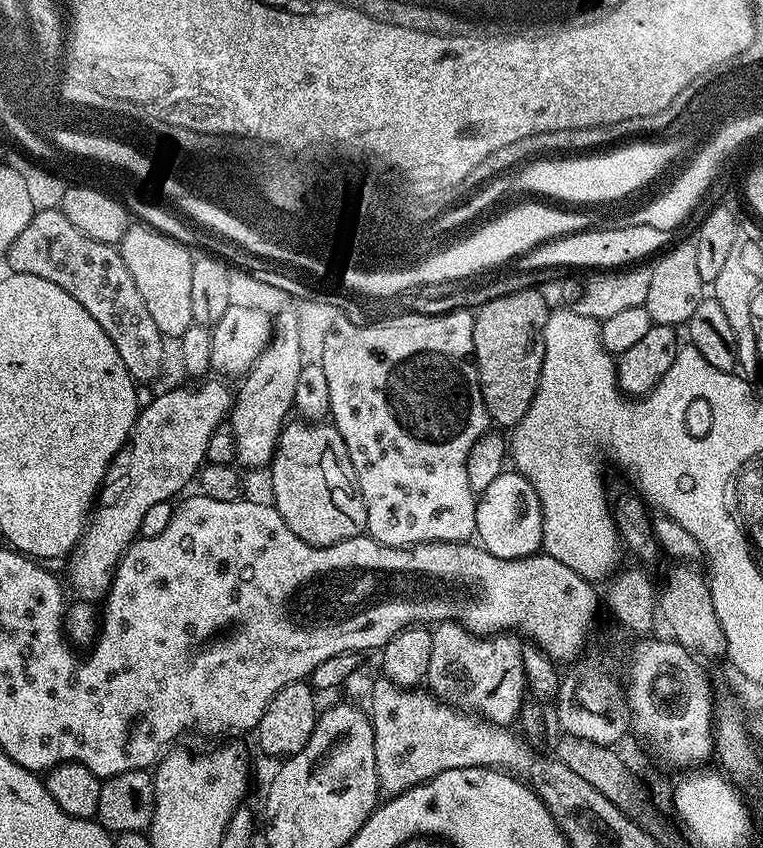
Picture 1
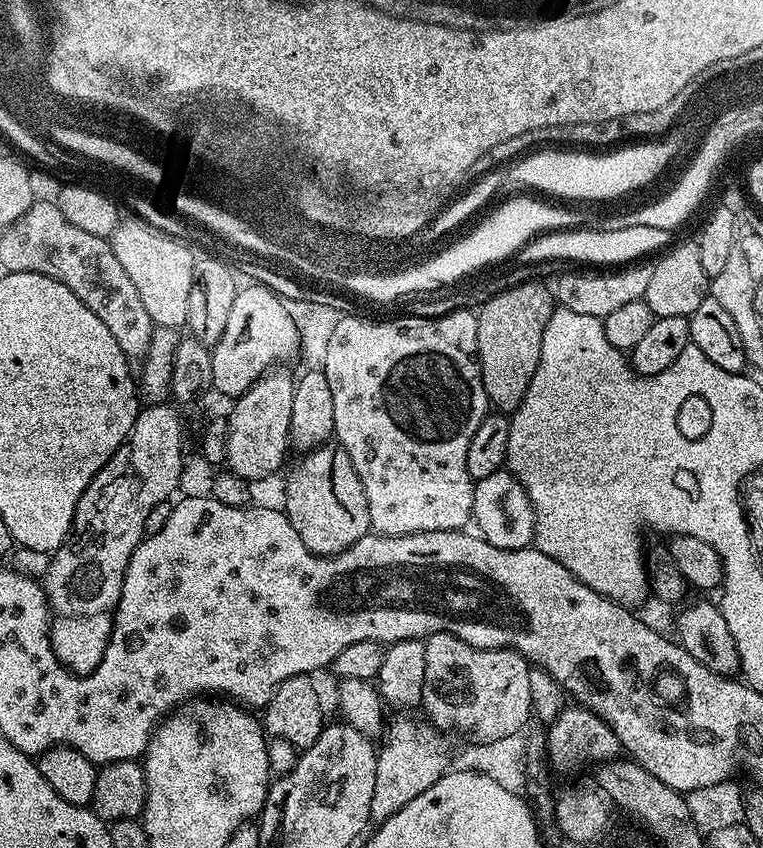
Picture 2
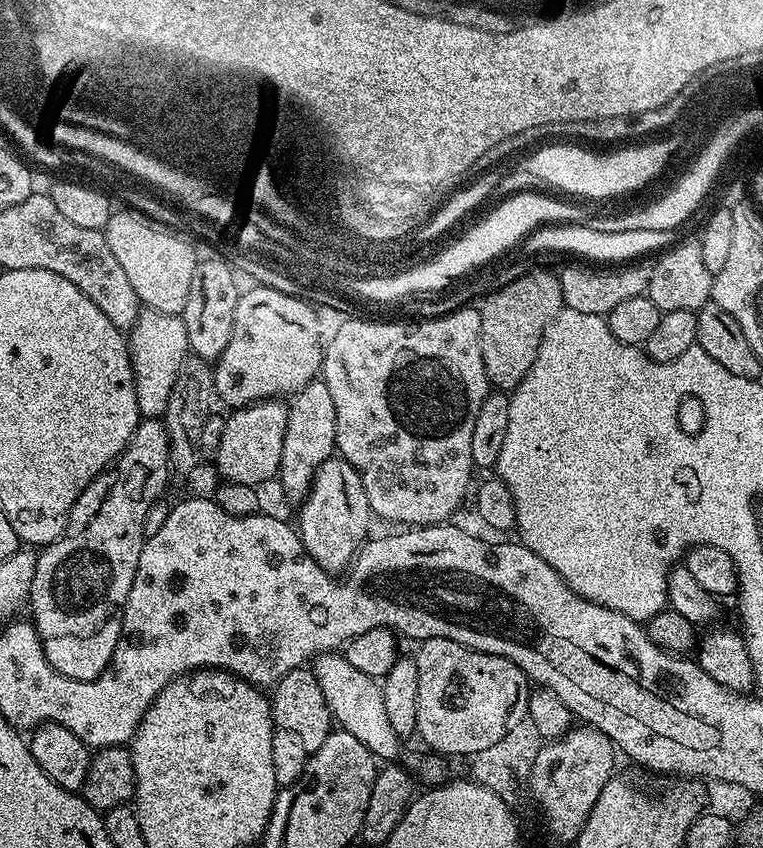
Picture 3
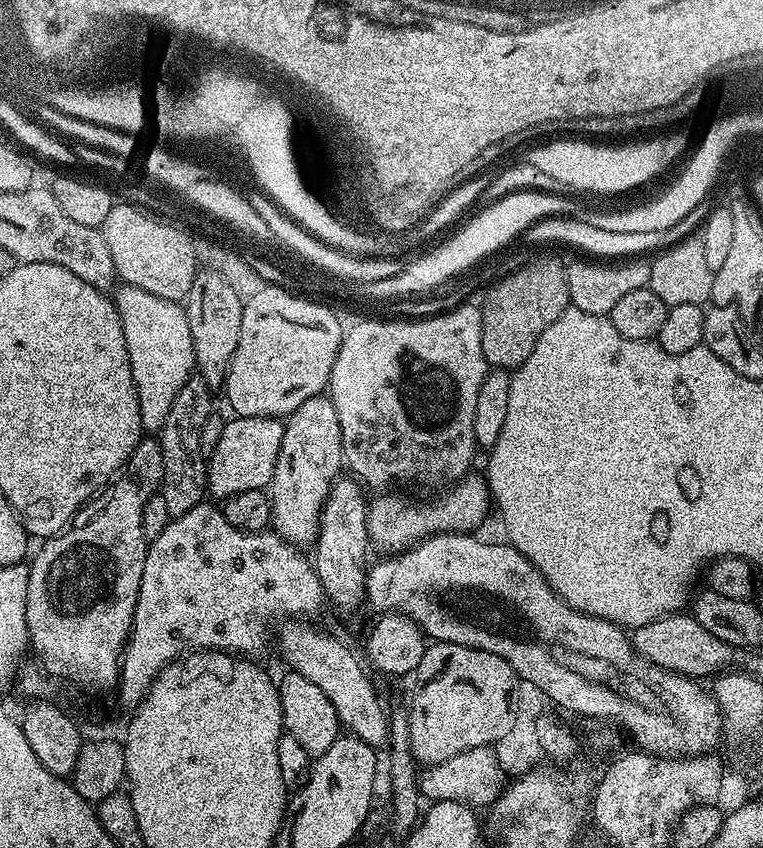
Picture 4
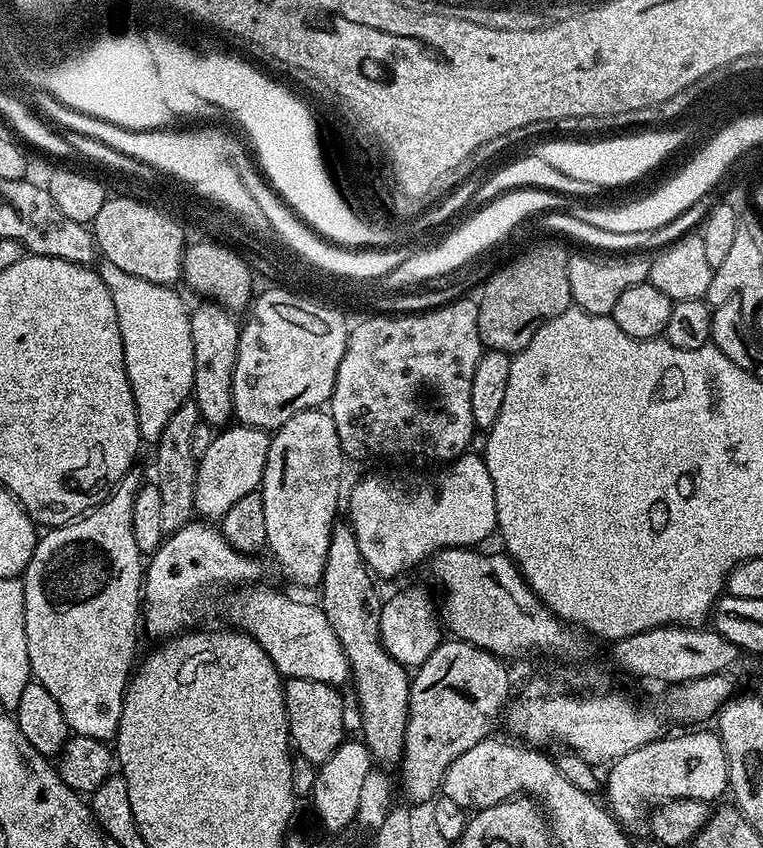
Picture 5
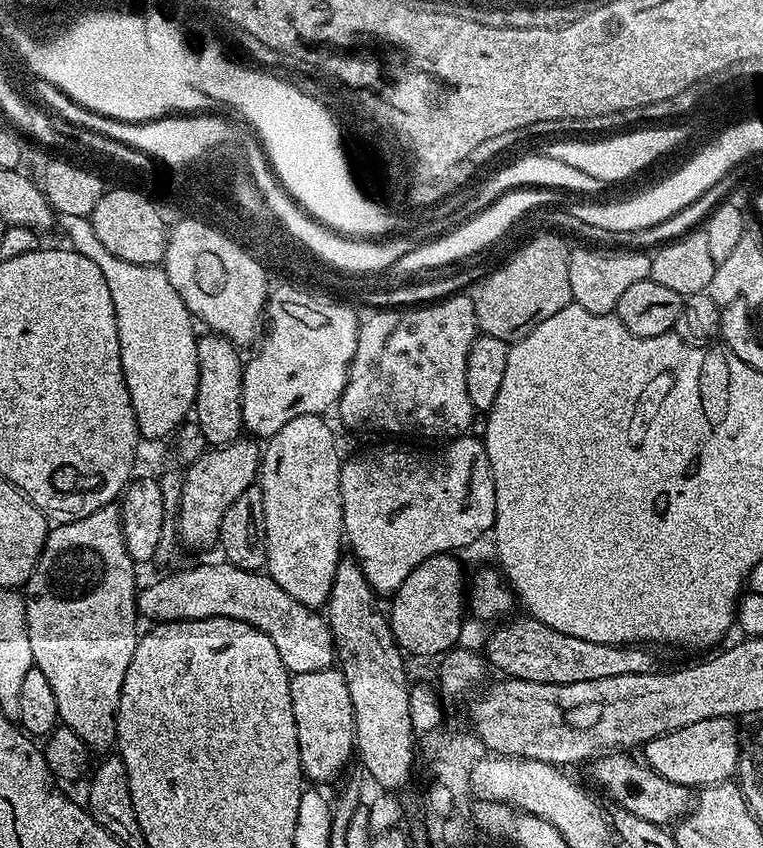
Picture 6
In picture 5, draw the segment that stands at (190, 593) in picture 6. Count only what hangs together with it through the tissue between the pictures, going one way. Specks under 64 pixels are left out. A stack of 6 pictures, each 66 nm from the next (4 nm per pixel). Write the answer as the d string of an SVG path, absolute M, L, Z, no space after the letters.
M250 586L228 604L228 616L235 629L244 631L259 642L275 668L285 679L309 678L341 687L351 677L351 664L325 612L315 603L296 601L270 588Z

